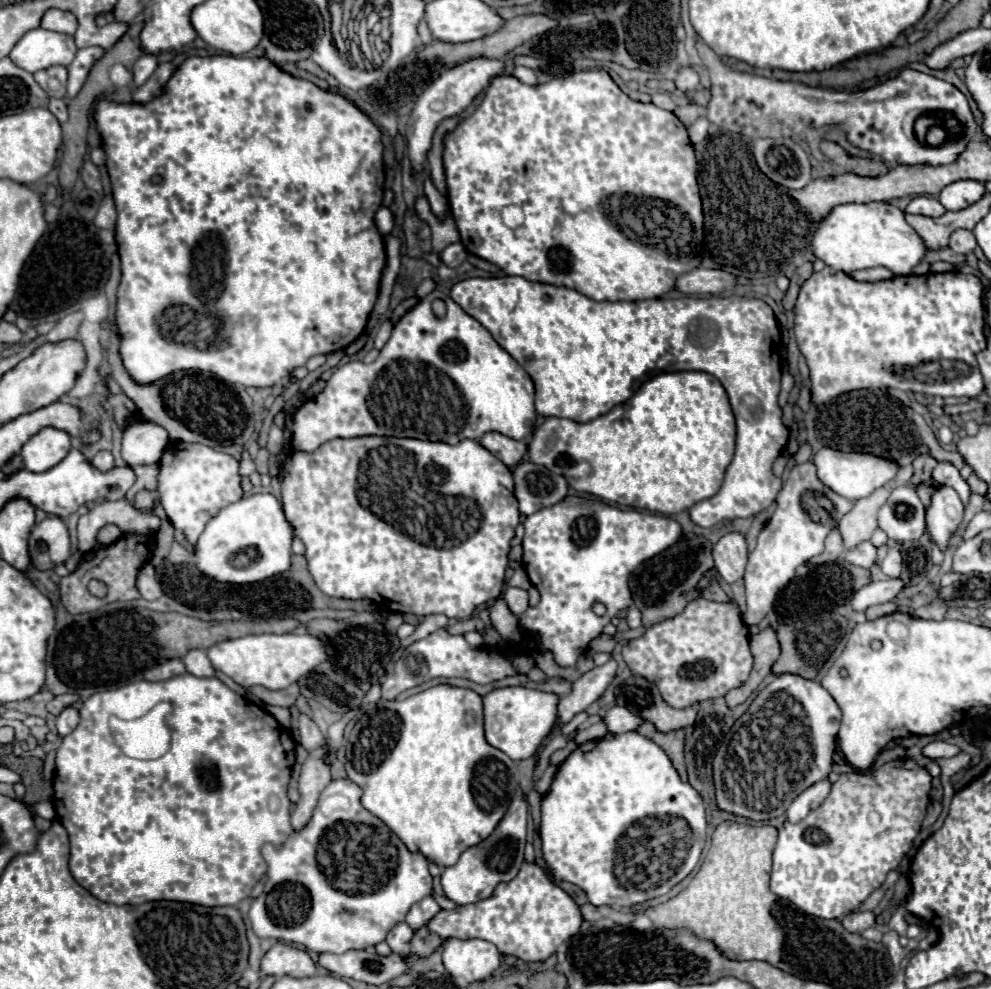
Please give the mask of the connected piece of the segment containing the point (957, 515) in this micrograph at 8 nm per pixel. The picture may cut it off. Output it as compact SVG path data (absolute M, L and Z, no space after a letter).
M938 486L930 498L926 516L932 538L940 548L946 548L964 518L964 508L958 498L958 492L950 486Z

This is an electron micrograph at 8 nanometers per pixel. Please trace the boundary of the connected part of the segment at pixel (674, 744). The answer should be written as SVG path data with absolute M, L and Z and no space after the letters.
M644 722L638 728L640 734L644 734L646 738L650 738L652 742L656 742L662 750L666 750L666 754L670 756L674 768L678 770L680 778L686 780L686 766L684 766L684 730L678 728L676 732L656 732L656 728L652 728L652 724Z

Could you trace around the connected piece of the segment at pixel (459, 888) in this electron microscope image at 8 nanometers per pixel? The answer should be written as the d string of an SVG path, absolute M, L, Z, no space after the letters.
M516 796L504 814L502 822L496 826L496 830L478 846L468 848L460 860L444 868L442 874L442 888L450 900L456 904L476 904L480 900L486 900L492 896L498 884L514 880L524 864L524 846L526 846L526 822L528 822L528 802L526 796Z

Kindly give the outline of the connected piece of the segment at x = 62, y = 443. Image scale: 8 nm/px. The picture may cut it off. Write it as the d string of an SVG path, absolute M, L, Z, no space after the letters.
M42 428L38 434L34 434L24 444L24 454L20 450L20 456L24 460L24 468L30 472L46 472L48 468L54 468L64 460L64 456L70 452L72 436L58 428Z

